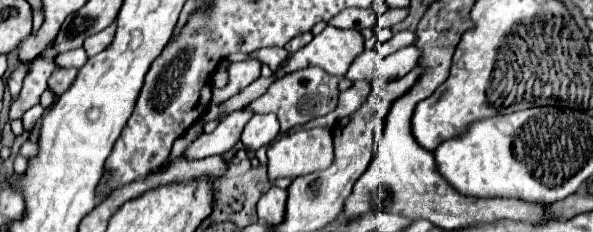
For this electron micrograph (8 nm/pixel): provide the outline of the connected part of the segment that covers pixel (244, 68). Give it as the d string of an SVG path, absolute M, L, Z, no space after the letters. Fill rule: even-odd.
M247 58L243 62L235 62L229 66L229 84L225 88L213 88L213 104L221 104L231 96L239 94L245 86L255 82L261 74L261 62L255 58Z

